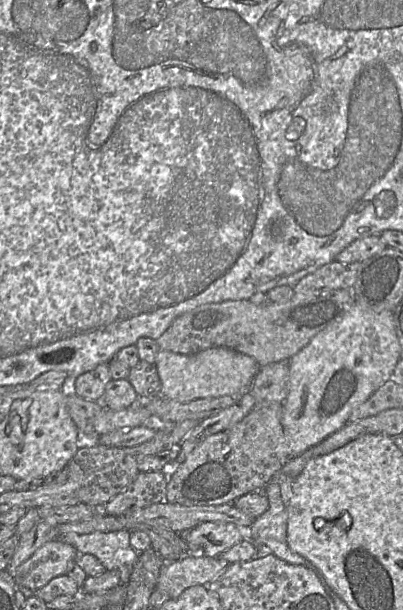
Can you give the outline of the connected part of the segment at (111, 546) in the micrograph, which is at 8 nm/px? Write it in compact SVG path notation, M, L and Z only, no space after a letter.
M127 529L101 532L96 531L89 534L79 534L70 532L62 535L58 539L72 545L79 554L91 554L98 558L107 571L118 570L121 573L122 586L126 587L129 581L131 569L139 555L130 544L130 531Z

